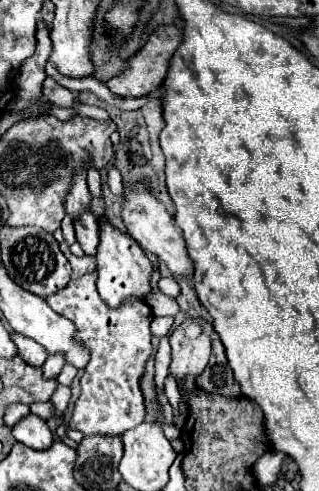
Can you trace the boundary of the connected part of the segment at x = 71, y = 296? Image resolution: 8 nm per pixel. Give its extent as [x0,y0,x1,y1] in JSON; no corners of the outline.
[47,272,153,436]

